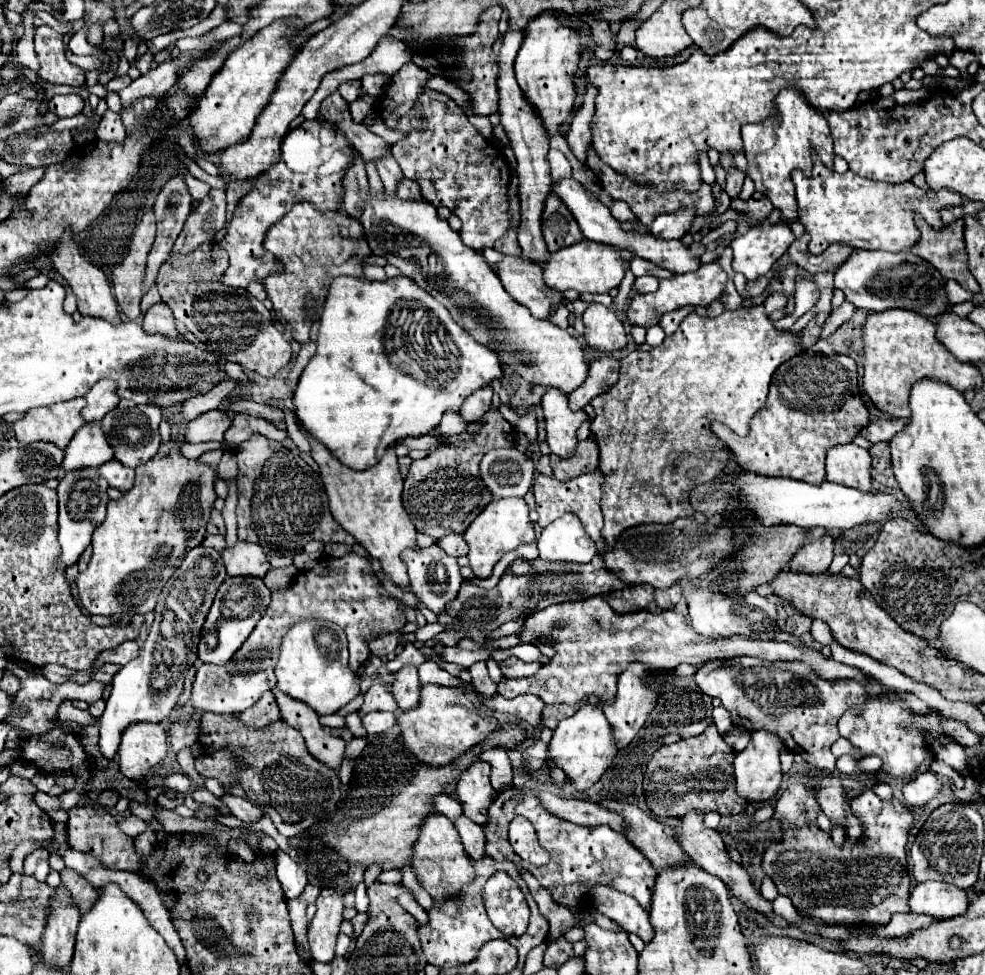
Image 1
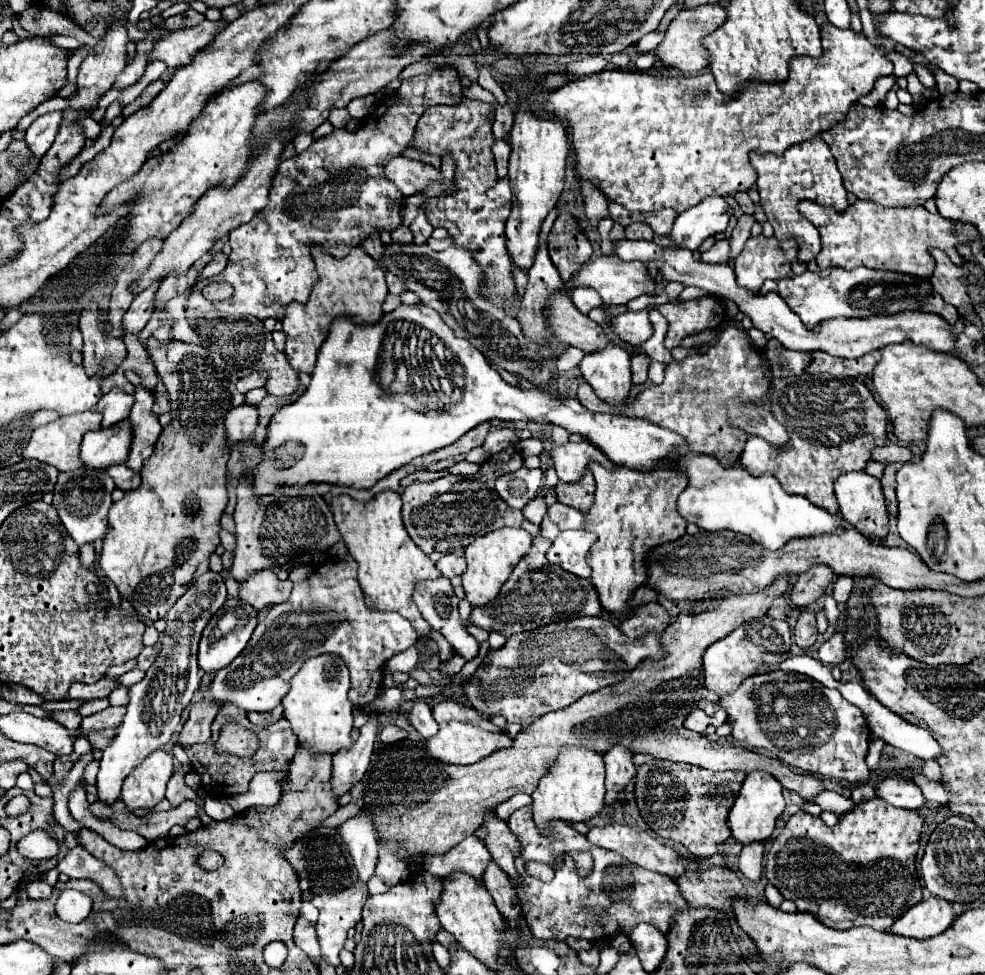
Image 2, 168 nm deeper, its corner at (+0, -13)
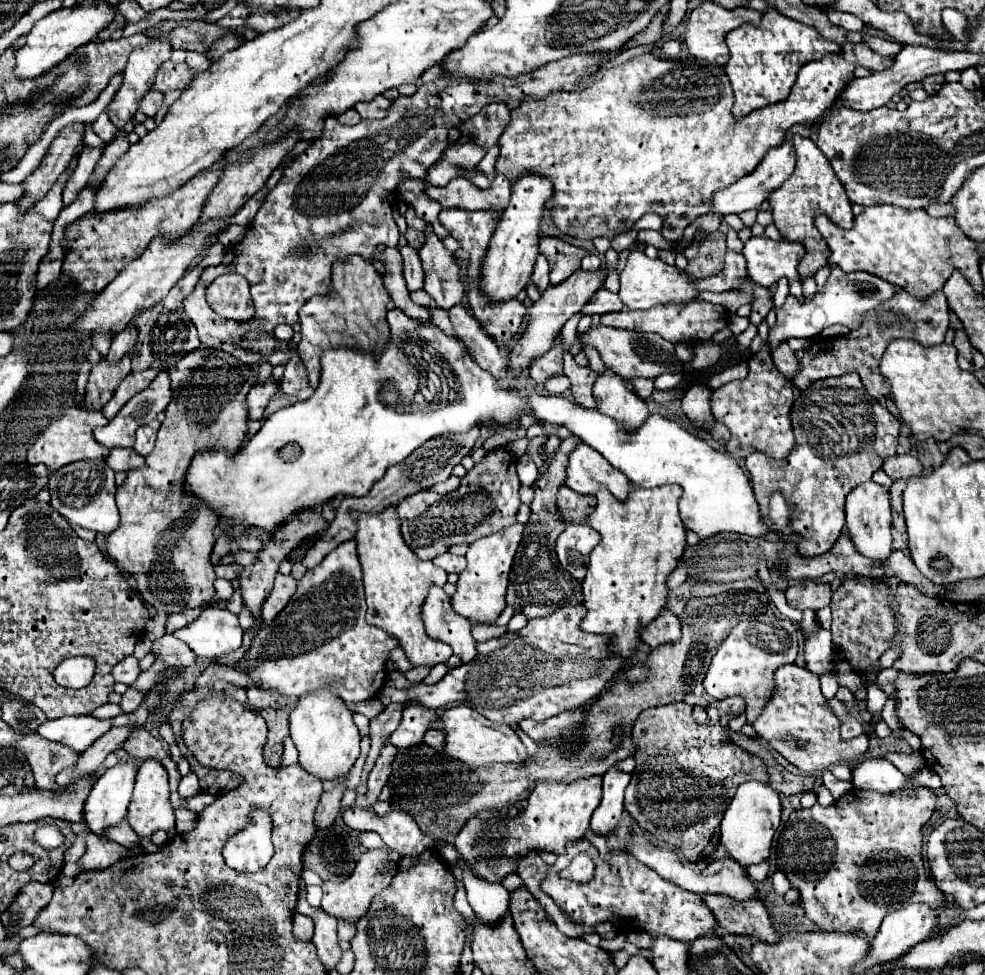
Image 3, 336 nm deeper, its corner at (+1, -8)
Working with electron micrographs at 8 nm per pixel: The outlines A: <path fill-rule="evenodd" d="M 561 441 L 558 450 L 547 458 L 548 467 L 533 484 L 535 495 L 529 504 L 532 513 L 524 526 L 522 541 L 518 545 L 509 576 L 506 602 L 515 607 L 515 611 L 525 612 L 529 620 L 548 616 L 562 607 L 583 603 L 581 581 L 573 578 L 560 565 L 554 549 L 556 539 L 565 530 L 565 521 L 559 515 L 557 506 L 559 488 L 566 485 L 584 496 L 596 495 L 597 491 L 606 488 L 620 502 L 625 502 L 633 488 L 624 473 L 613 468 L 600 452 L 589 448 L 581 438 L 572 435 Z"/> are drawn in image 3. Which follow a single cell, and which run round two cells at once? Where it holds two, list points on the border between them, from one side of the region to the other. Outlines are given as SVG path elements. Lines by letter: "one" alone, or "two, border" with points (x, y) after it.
A: two, border (582, 443), (568, 455), (566, 477), (564, 479), (565, 484)

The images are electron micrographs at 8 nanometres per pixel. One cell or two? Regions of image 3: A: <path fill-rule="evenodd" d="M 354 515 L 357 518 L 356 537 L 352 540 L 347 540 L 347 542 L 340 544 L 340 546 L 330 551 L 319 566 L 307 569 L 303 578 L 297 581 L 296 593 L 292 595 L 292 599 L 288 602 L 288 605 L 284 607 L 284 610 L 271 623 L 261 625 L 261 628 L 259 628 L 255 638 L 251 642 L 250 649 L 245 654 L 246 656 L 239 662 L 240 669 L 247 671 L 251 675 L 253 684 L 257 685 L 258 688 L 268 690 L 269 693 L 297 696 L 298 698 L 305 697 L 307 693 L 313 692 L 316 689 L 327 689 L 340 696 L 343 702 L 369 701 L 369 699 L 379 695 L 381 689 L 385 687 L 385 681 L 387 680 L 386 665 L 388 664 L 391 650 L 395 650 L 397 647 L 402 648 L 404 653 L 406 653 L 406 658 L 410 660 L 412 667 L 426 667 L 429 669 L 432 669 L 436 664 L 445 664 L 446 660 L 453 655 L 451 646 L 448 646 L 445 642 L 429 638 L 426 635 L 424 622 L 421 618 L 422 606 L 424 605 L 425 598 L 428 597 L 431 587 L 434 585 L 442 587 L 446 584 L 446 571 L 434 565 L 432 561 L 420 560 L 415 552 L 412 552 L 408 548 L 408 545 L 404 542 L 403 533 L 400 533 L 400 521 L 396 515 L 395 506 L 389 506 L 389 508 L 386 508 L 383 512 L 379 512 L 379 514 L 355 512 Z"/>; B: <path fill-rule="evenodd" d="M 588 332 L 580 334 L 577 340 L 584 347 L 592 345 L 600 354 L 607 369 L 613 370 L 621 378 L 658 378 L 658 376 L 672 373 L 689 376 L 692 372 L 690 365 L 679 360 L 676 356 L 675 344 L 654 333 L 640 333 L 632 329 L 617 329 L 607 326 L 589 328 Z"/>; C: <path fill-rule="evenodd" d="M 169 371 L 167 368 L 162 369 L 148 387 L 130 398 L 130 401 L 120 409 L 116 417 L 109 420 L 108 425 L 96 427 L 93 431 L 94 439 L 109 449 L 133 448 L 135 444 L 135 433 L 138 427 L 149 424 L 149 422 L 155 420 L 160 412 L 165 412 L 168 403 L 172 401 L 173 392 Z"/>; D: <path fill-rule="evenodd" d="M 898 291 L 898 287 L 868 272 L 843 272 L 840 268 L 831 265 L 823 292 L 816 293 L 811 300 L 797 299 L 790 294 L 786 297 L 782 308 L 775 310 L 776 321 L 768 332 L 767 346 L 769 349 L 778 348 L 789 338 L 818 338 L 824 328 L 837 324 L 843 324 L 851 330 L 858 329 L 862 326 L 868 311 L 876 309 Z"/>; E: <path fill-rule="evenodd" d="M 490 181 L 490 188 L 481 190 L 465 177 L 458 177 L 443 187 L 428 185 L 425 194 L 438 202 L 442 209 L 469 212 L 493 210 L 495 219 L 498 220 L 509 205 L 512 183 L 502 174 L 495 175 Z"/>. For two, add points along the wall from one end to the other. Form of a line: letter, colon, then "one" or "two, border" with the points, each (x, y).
A: two, border (354, 539), (362, 573), (366, 604), (365, 621), (391, 634), (399, 646)
B: one
C: one
D: one
E: one

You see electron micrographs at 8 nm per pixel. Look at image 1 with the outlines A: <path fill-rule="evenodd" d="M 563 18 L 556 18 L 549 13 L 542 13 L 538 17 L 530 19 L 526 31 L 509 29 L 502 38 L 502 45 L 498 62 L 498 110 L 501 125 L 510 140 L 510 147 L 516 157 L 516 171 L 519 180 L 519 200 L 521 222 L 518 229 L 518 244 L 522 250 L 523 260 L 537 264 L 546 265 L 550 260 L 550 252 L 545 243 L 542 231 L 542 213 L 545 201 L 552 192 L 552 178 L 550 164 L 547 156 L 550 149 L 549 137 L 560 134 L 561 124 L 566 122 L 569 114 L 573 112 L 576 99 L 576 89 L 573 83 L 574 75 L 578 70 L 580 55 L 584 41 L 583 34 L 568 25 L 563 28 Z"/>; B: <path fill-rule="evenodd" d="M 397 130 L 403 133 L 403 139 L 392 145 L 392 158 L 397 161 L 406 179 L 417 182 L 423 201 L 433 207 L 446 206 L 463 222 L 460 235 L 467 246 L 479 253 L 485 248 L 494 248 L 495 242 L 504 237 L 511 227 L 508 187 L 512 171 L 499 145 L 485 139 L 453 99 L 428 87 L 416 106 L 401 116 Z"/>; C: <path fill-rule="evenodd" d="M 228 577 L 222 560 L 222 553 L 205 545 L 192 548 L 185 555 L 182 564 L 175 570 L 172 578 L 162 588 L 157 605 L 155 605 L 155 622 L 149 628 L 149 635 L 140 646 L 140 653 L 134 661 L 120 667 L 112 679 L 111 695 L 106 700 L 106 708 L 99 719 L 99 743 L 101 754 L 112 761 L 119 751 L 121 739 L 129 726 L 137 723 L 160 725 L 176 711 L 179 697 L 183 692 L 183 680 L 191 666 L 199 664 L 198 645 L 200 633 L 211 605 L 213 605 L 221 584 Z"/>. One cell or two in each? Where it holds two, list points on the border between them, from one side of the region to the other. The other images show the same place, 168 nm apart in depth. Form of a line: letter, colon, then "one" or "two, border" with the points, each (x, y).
A: two, border (524, 32), (514, 60), (514, 76), (524, 99), (540, 117), (548, 137)
B: one
C: one

